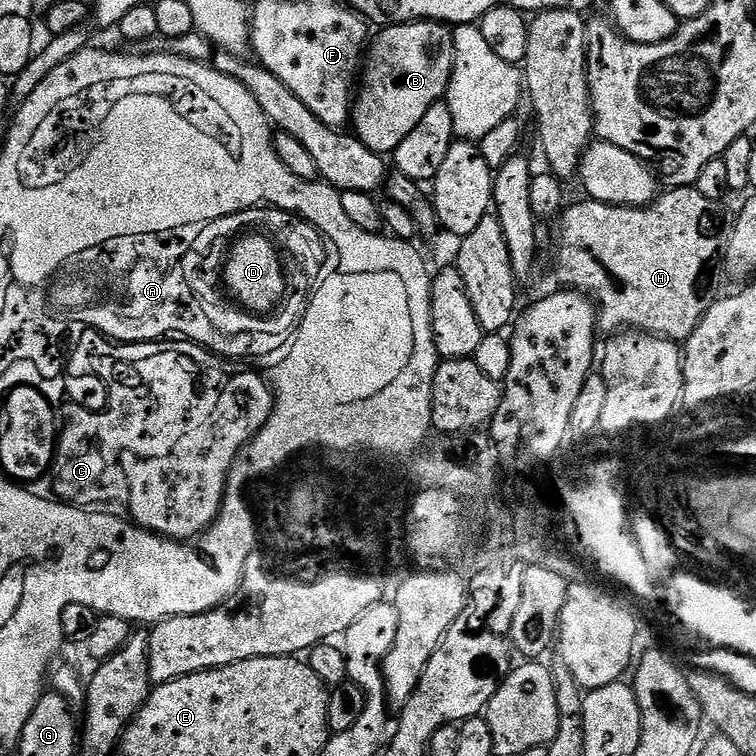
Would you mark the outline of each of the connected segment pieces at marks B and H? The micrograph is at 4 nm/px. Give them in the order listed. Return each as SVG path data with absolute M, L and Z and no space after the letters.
M437 20L391 24L377 33L366 52L366 67L350 113L350 124L356 127L355 136L370 150L390 154L422 122L426 110L445 99L456 55L453 29Z
M694 186L687 188L673 188L657 195L656 199L650 204L645 204L642 208L619 208L613 204L603 204L597 200L581 199L581 204L569 203L561 211L558 217L560 223L560 249L556 252L556 276L561 280L561 285L575 290L581 294L587 294L598 305L598 328L601 333L615 333L617 330L635 330L647 332L650 336L662 336L665 340L675 340L683 342L698 326L698 322L704 317L706 307L705 301L700 301L700 292L696 287L700 284L700 275L704 272L704 267L712 259L719 257L723 253L730 231L730 216L724 213L724 204L718 200L702 198Z

